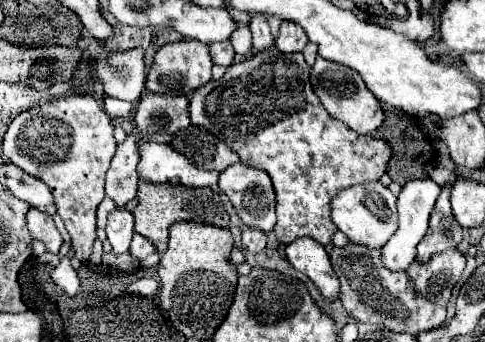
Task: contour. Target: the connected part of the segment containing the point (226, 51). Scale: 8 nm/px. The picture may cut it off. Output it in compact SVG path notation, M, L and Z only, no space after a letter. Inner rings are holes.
M226 41L226 43L208 43L208 47L210 47L210 57L216 65L224 65L224 67L232 65L234 49L232 49L230 41Z

